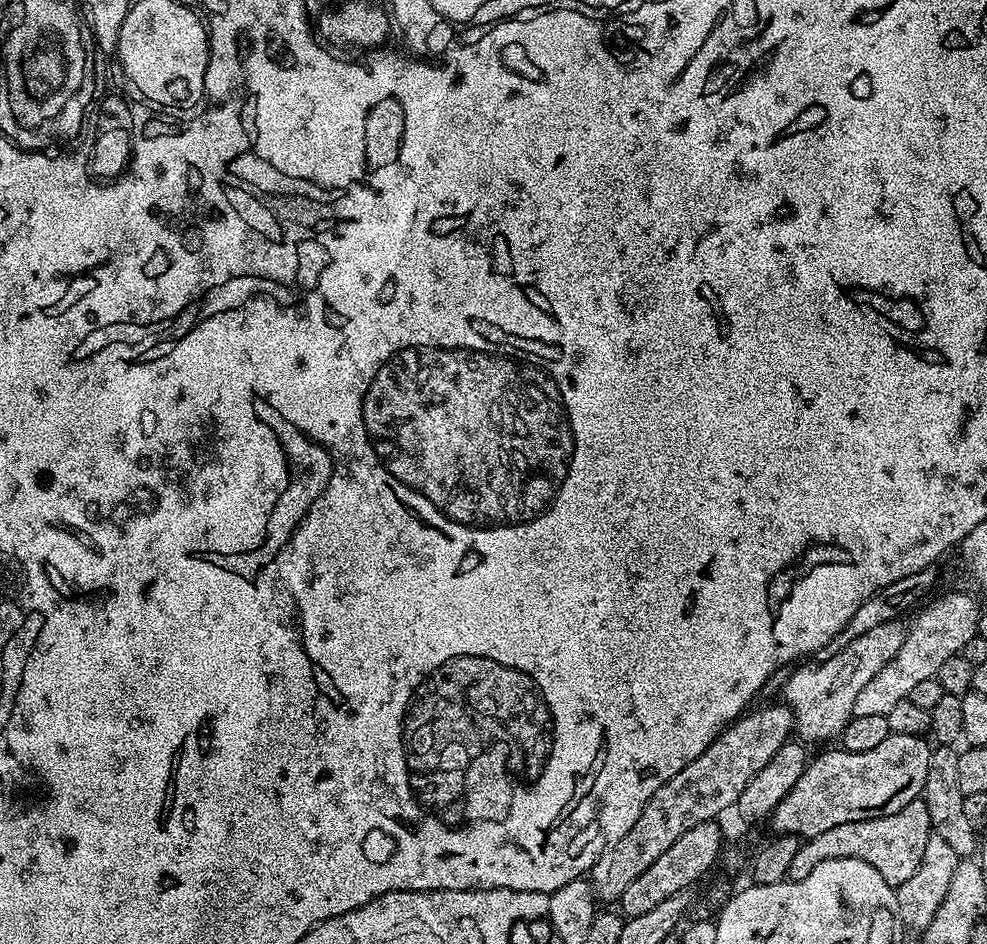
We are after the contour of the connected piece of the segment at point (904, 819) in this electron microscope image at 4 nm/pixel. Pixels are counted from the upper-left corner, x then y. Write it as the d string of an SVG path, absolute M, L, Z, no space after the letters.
M923 798L911 800L902 810L894 814L886 814L878 818L866 818L862 822L846 822L843 826L834 826L814 838L804 840L798 854L790 862L789 880L801 880L814 870L814 866L822 866L822 862L830 862L838 858L858 858L858 862L866 862L866 866L874 866L882 878L893 886L906 882L914 870L922 862L922 854L926 850L926 842L934 835L930 822L930 810L926 810Z

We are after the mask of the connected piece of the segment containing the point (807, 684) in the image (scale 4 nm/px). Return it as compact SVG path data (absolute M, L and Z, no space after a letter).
M900 620L882 622L882 626L866 634L858 634L854 642L825 655L821 664L808 664L797 672L789 671L788 680L786 676L782 684L782 700L792 712L795 735L804 742L839 737L852 720L858 693L865 688L866 682L870 682L870 678L874 678L874 674L882 670L882 666L886 666L886 662L890 662L890 658L894 658L894 654L898 654L905 631L905 625Z

